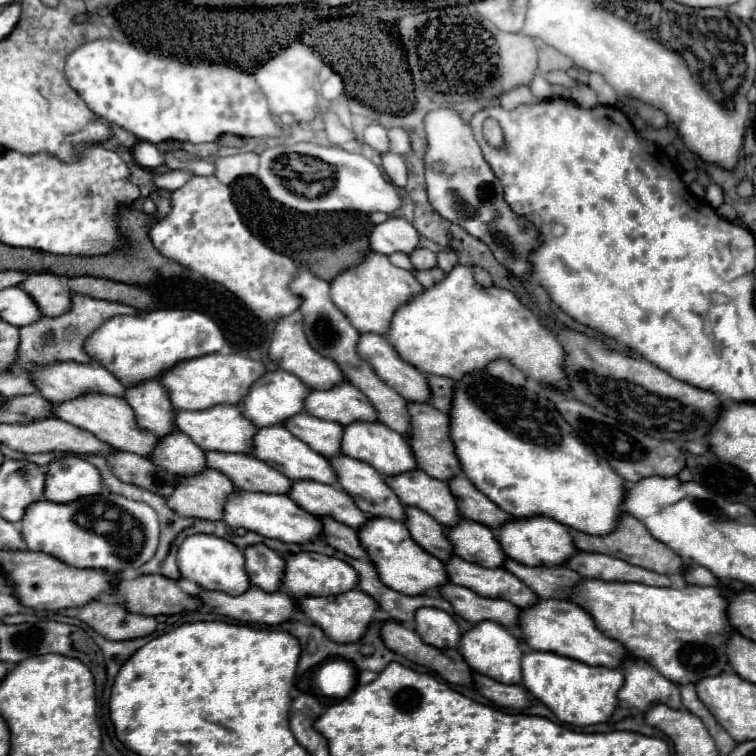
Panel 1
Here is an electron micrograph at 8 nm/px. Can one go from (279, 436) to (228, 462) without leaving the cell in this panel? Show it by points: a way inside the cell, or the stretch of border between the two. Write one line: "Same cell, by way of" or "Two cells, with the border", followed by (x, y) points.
Two cells, with the border (251, 455), (260, 461), (264, 461), (270, 467), (274, 467), (276, 471), (283, 473), (293, 482)

